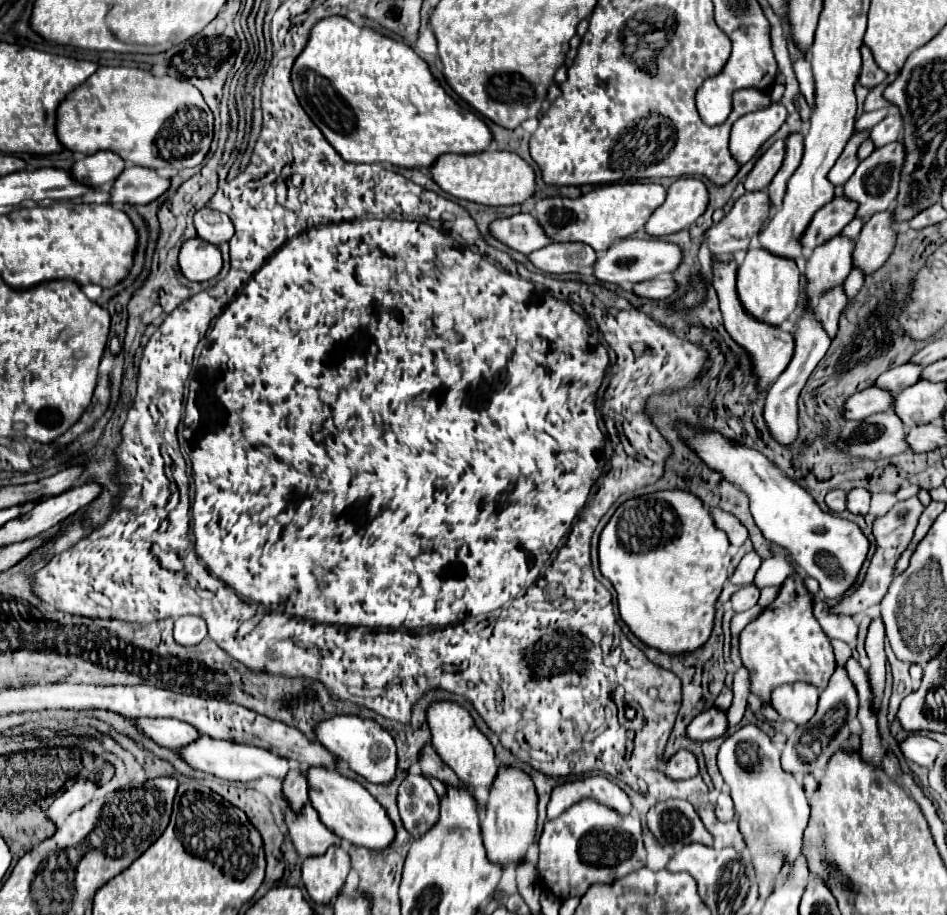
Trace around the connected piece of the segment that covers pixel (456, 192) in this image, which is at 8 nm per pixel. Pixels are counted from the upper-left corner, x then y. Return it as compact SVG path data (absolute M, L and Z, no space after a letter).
M482 151L478 155L444 155L430 167L432 179L452 197L474 201L480 205L520 205L534 197L536 173L534 169L516 153L510 151Z

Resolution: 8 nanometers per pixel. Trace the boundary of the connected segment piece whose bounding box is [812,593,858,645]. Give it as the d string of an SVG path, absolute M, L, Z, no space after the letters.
M820 593L814 595L814 607L812 607L812 613L814 617L820 621L824 633L832 639L840 639L840 641L846 641L848 645L852 645L856 641L856 635L858 635L858 625L852 617L846 617L846 615L830 615L828 613L828 607L824 603L824 599L820 597Z

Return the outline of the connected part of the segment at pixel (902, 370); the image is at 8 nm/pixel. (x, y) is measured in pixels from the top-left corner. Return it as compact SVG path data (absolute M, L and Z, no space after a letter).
M912 363L892 367L892 369L884 371L882 375L878 375L878 379L874 381L874 387L880 387L880 389L890 391L890 393L898 393L904 387L914 385L918 381L920 369L922 369L920 365L912 365Z

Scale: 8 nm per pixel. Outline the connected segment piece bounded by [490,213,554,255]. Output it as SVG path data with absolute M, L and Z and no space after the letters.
M524 213L506 219L496 219L490 229L496 239L526 255L554 243L554 239L550 239L546 231L542 231L540 223L532 215Z

